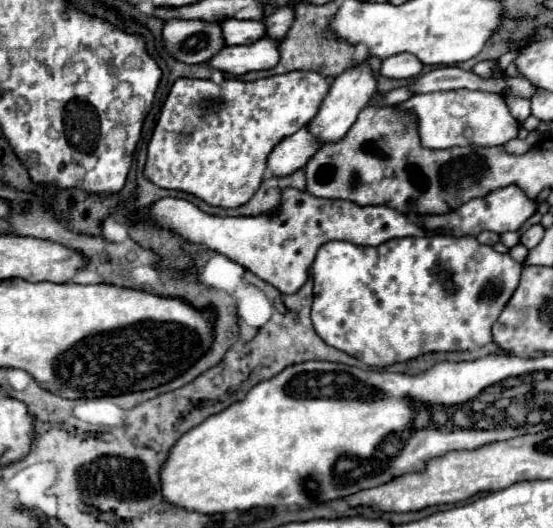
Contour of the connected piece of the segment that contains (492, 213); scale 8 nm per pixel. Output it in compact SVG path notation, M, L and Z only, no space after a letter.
M509 185L497 191L491 191L487 197L483 199L471 199L469 203L461 205L459 209L447 213L447 215L427 215L427 217L419 217L419 225L435 229L435 227L445 227L445 229L453 229L453 233L457 237L461 235L479 235L481 231L489 229L495 233L505 233L505 231L519 231L525 221L535 213L537 209L537 201L529 199L517 185Z

